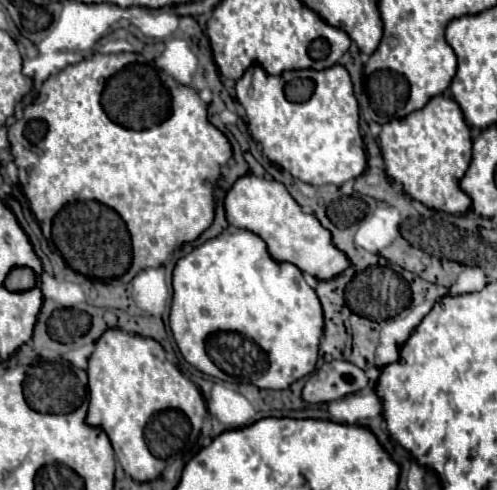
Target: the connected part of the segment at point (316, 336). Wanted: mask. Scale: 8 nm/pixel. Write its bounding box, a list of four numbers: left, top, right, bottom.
[170,229,324,389]

